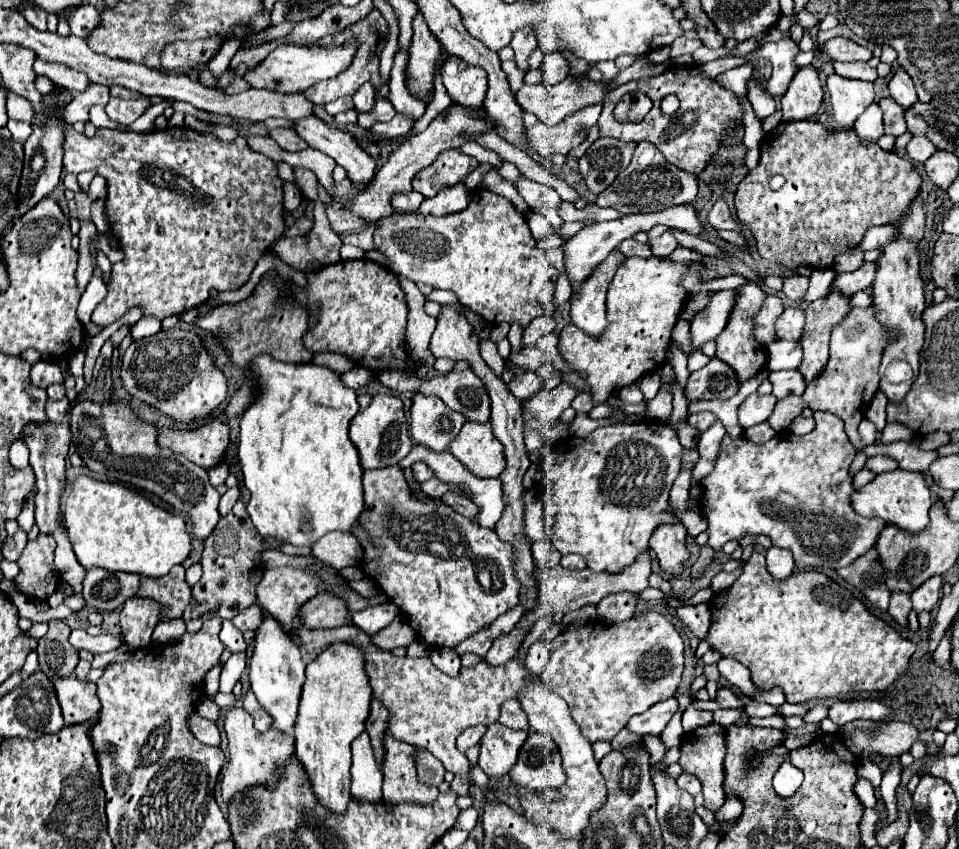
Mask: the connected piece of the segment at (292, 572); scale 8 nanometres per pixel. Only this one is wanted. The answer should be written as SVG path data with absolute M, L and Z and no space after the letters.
M277 567L265 569L263 579L257 585L257 603L269 615L283 625L293 625L291 631L299 629L297 609L311 597L317 595L317 583L303 569Z

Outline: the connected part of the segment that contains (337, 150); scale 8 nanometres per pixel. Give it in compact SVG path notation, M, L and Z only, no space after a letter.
M315 115L293 121L293 129L297 135L301 135L301 139L307 141L309 147L323 151L325 155L333 157L337 165L343 165L353 183L367 185L375 177L373 157L361 151L349 133L329 127Z

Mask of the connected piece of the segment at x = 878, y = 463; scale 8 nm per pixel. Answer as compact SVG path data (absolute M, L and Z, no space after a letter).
M875 455L875 457L867 457L865 465L869 469L873 469L875 473L883 473L883 471L891 471L891 469L897 469L897 461L891 459L891 457L885 457L885 455Z

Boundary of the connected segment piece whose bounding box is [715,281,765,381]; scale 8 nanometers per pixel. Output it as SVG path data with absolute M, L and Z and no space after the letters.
M747 281L745 285L737 287L735 289L735 305L731 309L729 321L727 321L725 329L721 331L721 335L715 339L717 341L717 357L737 371L739 381L753 377L759 369L765 367L765 349L755 341L753 331L751 331L753 313L757 313L757 309L761 309L763 299L765 299L765 293L761 291L761 287L755 281Z

